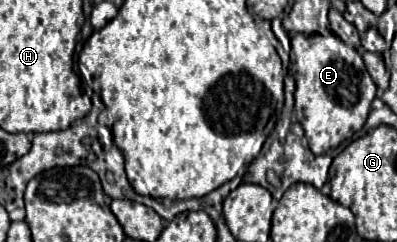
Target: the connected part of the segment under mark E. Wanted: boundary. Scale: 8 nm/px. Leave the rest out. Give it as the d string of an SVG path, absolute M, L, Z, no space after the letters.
M295 34L291 39L291 73L295 79L294 113L305 130L313 154L325 154L359 132L377 94L363 58L335 34Z

